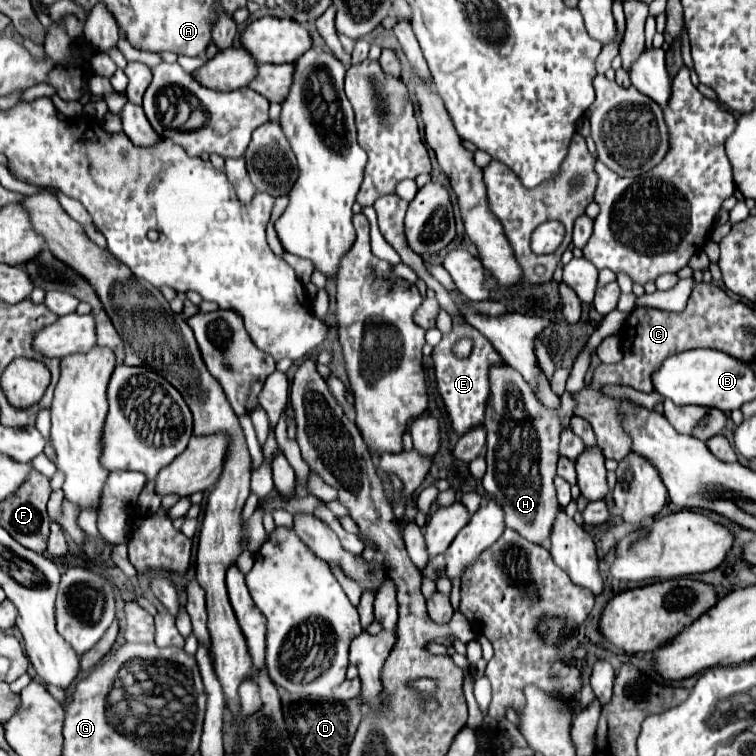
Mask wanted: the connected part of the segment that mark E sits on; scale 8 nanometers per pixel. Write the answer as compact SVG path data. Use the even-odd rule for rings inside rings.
M453 316L451 332L443 334L441 342L433 348L433 368L435 368L437 390L439 390L441 400L445 404L445 410L447 410L447 416L449 416L449 422L451 422L451 430L457 436L463 436L469 430L483 426L483 416L485 416L489 388L491 388L489 370L491 370L491 366L501 366L501 364L505 364L505 362L499 356L499 352L493 350L493 344L481 332L477 332L473 326L459 320L459 316ZM461 336L469 336L475 344L475 352L471 352L471 356L465 358L465 360L457 360L451 354L451 346Z

